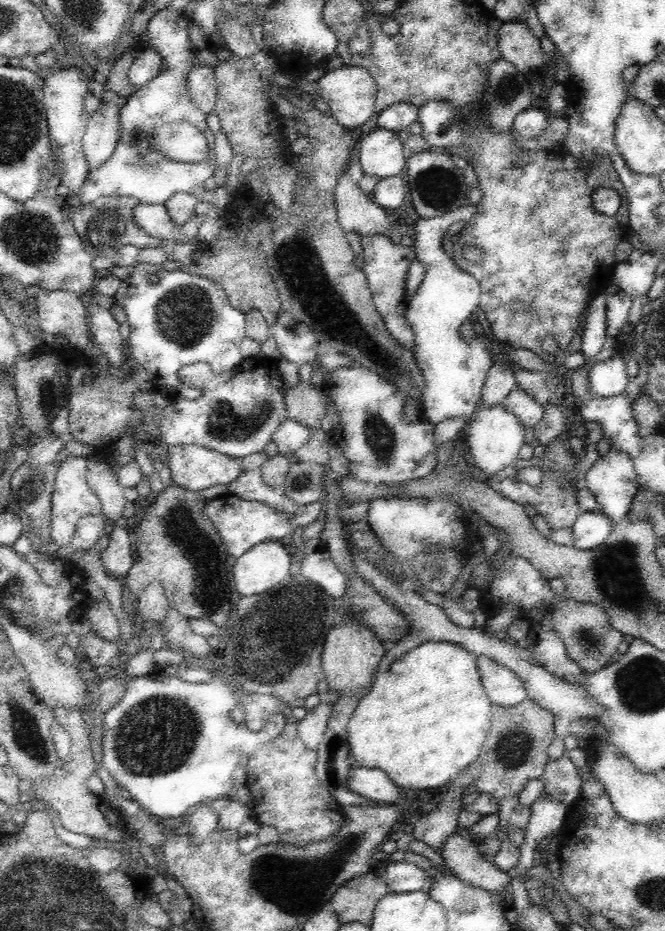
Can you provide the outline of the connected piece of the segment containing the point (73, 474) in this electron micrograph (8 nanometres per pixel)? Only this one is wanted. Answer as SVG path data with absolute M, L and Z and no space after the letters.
M88 456L71 457L57 468L54 488L51 496L51 540L58 548L62 548L72 540L77 522L88 515L101 514L101 500L99 496L88 486Z

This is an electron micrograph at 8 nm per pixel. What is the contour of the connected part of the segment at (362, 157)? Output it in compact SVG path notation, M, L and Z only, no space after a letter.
M377 128L360 140L359 161L364 174L380 178L404 174L407 158L399 134Z

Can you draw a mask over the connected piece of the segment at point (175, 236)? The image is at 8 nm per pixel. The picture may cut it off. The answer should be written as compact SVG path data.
M139 203L131 208L131 213L137 225L150 236L186 242L182 239L182 230L178 230L182 226L171 219L164 204Z

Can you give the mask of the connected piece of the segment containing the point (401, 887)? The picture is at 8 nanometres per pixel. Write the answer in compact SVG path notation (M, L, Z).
M393 862L388 865L384 876L388 893L420 891L426 882L427 872L412 862Z

